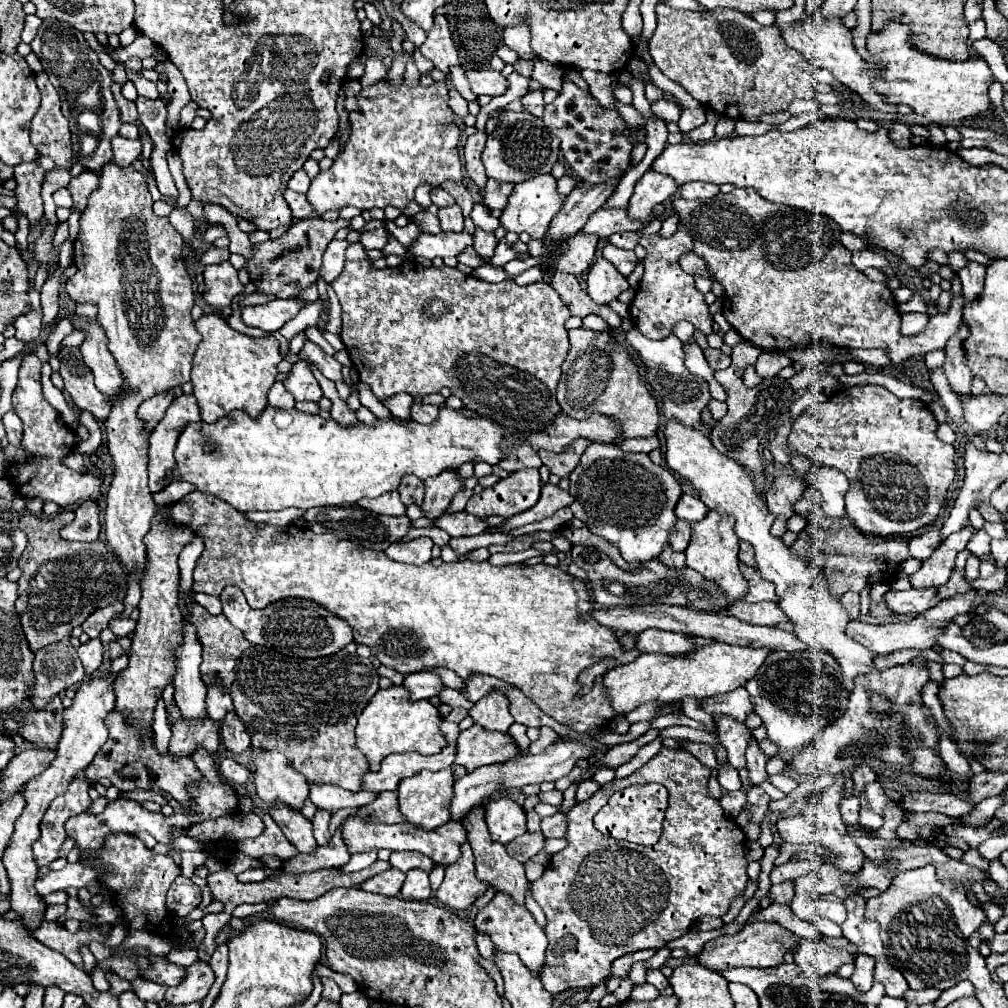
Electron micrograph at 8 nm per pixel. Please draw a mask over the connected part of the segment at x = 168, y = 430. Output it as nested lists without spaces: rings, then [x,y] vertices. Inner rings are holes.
[[[192,394],[174,396],[170,408],[166,410],[164,418],[150,434],[150,448],[148,448],[148,476],[150,476],[150,492],[160,492],[162,486],[158,484],[174,468],[174,446],[180,432],[186,424],[200,420],[200,408]]]

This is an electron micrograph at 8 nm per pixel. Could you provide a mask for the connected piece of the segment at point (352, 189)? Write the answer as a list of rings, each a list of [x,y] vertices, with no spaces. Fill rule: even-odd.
[[[382,78],[370,86],[364,86],[362,92],[356,96],[356,104],[358,110],[348,112],[352,122],[352,134],[346,142],[344,152],[338,154],[330,170],[320,172],[312,180],[306,192],[306,198],[310,200],[318,216],[348,204],[354,204],[360,210],[394,206],[404,212],[404,208],[414,198],[414,190],[420,184],[440,188],[446,180],[462,182],[466,170],[460,156],[460,128],[454,120],[456,114],[448,106],[448,88],[442,80],[432,82],[430,86],[422,86],[420,82],[416,86],[408,86],[406,80],[402,80],[400,86],[394,86],[392,80]]]

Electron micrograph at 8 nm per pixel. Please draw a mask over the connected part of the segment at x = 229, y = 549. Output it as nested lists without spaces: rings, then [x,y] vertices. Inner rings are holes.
[[[190,492],[186,498],[164,508],[164,516],[174,526],[188,526],[204,540],[204,554],[198,558],[194,568],[194,592],[220,596],[226,586],[238,586],[248,604],[258,610],[284,598],[314,600],[338,618],[346,620],[354,630],[354,642],[366,644],[384,666],[408,674],[408,662],[412,662],[414,672],[416,662],[426,662],[426,666],[444,666],[444,662],[482,662],[482,674],[496,676],[520,688],[542,712],[560,724],[568,724],[576,732],[606,726],[614,716],[604,696],[602,678],[596,680],[586,700],[576,700],[580,690],[578,672],[606,656],[614,656],[614,666],[618,666],[632,662],[640,654],[638,650],[624,652],[618,644],[616,632],[598,626],[596,620],[588,616],[592,602],[586,584],[556,566],[492,566],[488,560],[458,560],[442,566],[434,566],[430,562],[422,566],[402,564],[390,560],[384,552],[362,548],[350,540],[340,540],[330,534],[314,534],[312,530],[298,528],[296,524],[282,528],[258,528],[244,512],[238,512],[224,500],[202,492]],[[482,632],[496,632],[496,638]]]

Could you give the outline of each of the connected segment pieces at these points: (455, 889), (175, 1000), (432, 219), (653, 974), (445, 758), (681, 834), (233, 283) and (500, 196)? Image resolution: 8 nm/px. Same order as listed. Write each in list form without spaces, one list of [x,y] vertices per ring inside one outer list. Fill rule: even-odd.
[[[464,842],[460,846],[462,856],[458,862],[446,866],[444,882],[440,884],[436,892],[436,900],[442,902],[446,908],[452,910],[466,910],[472,906],[472,902],[486,894],[488,884],[480,882],[474,872],[474,854],[470,850],[470,844]]]
[[[196,960],[192,966],[186,966],[186,976],[182,984],[170,986],[166,990],[166,1000],[170,1004],[190,1004],[194,1000],[202,1000],[210,986],[214,984],[214,972],[208,962]]]
[[[418,212],[414,216],[414,222],[424,230],[424,232],[430,232],[430,234],[438,234],[440,232],[440,224],[438,224],[438,216],[430,214],[430,212]]]
[[[650,970],[650,972],[646,972],[646,982],[650,982],[652,986],[656,986],[658,990],[662,990],[662,988],[668,986],[668,980],[664,978],[664,974],[662,974],[660,970]]]
[[[442,720],[440,724],[442,734],[446,736],[446,746],[442,752],[423,756],[417,752],[405,752],[390,754],[382,760],[378,772],[366,772],[362,778],[362,790],[370,792],[384,792],[384,790],[396,790],[398,782],[406,776],[412,776],[420,770],[432,770],[438,772],[442,768],[448,768],[454,764],[456,758],[456,740],[458,740],[458,722]]]
[[[662,746],[656,756],[652,756],[642,768],[638,768],[628,778],[614,778],[598,788],[590,800],[578,802],[566,814],[566,836],[568,846],[556,852],[550,864],[544,870],[544,876],[532,882],[532,898],[546,914],[546,936],[550,946],[546,948],[546,964],[542,968],[542,984],[548,992],[558,994],[564,990],[576,988],[594,988],[610,976],[610,966],[616,958],[654,948],[660,950],[666,942],[680,938],[690,926],[704,914],[708,916],[724,916],[728,912],[730,900],[736,894],[742,894],[748,882],[746,876],[746,858],[744,844],[746,836],[742,828],[730,818],[724,816],[720,802],[708,796],[708,778],[710,768],[704,766],[696,756],[692,756],[684,748],[666,748]],[[658,782],[668,790],[668,808],[666,820],[662,822],[662,836],[654,846],[638,846],[624,844],[614,838],[604,836],[592,824],[594,814],[608,802],[608,798],[630,784]]]
[[[230,262],[214,264],[204,268],[204,302],[214,310],[220,312],[222,308],[230,306],[232,298],[242,292],[242,284],[238,280],[236,268],[230,266]]]
[[[488,178],[486,186],[480,190],[480,198],[482,198],[482,204],[488,210],[502,210],[506,206],[506,202],[508,202],[510,192],[512,192],[510,184],[504,184],[504,182],[498,182],[494,178]]]

